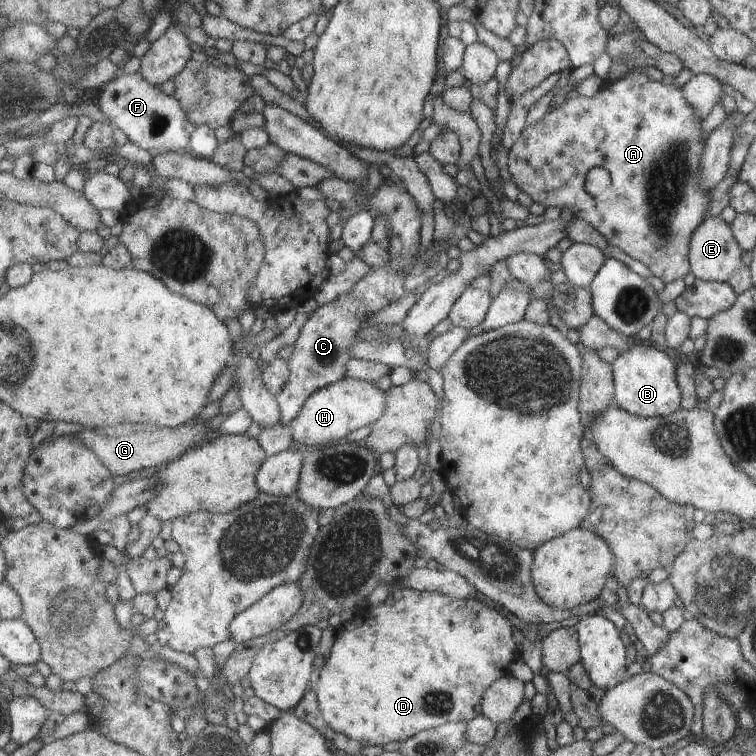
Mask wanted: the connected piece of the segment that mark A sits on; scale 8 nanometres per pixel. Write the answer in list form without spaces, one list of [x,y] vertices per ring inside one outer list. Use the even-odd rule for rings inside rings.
[[[635,69],[630,72],[624,80],[614,82],[608,88],[602,88],[593,97],[585,97],[582,95],[576,98],[567,98],[567,102],[562,106],[548,112],[537,123],[526,125],[521,132],[518,140],[509,148],[508,168],[511,174],[511,179],[520,188],[521,192],[526,192],[533,202],[539,202],[546,206],[556,206],[562,210],[568,208],[574,214],[574,218],[582,219],[584,222],[593,226],[598,232],[606,238],[612,247],[618,247],[623,250],[634,260],[640,260],[644,266],[650,268],[650,272],[656,278],[659,278],[665,285],[673,283],[675,280],[683,279],[689,272],[691,266],[689,263],[689,240],[691,234],[696,230],[696,227],[706,218],[707,210],[709,209],[709,192],[703,188],[701,182],[701,154],[705,147],[705,140],[701,133],[701,121],[695,116],[695,110],[690,102],[685,99],[682,94],[682,89],[676,84],[664,85],[662,82],[649,80],[641,69]],[[602,128],[606,132],[606,138],[598,140],[594,136],[594,130]],[[600,167],[610,173],[612,177],[612,192],[606,198],[599,201],[597,198],[590,196],[585,189],[585,178],[589,170]]]

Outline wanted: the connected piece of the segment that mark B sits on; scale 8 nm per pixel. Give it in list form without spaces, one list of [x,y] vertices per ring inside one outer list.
[[[639,342],[611,364],[615,388],[614,404],[640,418],[665,417],[681,408],[681,390],[677,383],[676,360],[669,351]]]

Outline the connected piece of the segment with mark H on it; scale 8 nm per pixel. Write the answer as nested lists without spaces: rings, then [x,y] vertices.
[[[348,377],[311,396],[303,412],[291,424],[294,443],[305,449],[319,449],[346,442],[358,428],[372,428],[386,414],[387,408],[387,394],[376,383]]]

